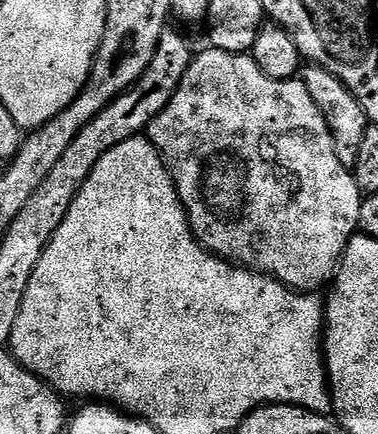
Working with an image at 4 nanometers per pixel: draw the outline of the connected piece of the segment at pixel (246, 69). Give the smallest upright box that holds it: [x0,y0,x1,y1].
[146,47,362,293]

